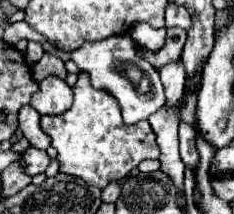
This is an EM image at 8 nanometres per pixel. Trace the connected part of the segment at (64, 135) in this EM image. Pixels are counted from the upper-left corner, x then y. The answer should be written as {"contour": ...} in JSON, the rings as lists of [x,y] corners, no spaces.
{"contour":[[[80,73],[74,85],[72,107],[56,117],[42,117],[42,129],[48,133],[52,147],[58,151],[60,173],[84,179],[88,185],[104,189],[110,181],[124,179],[144,159],[158,159],[160,151],[148,120],[126,125],[118,101],[110,93],[94,89],[86,73]]]}

